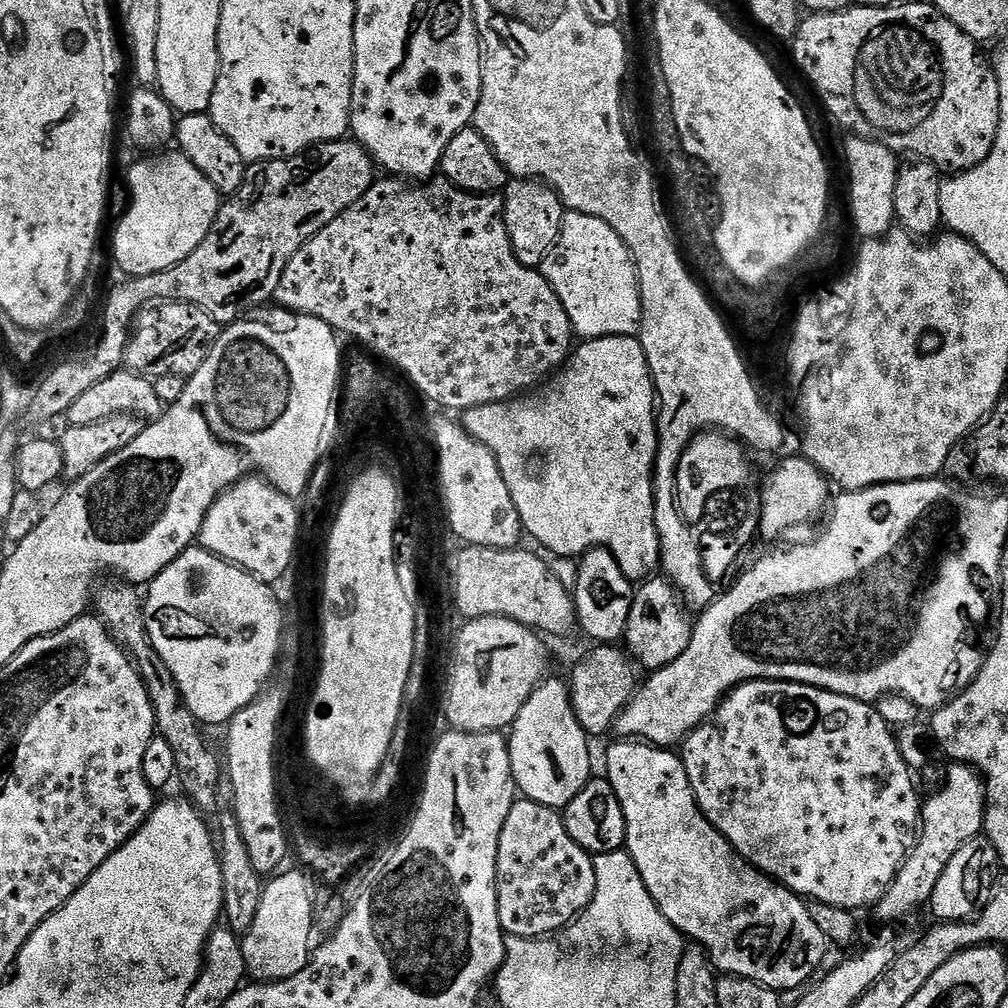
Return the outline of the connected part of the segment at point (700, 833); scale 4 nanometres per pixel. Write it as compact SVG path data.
M620 738L614 742L616 743L610 745L606 752L606 772L604 772L604 776L605 779L608 779L611 786L613 786L619 802L622 803L627 832L625 851L634 859L634 864L638 867L638 872L642 875L642 880L646 883L646 888L654 898L658 910L662 910L662 914L666 914L668 921L680 931L681 936L691 938L708 953L708 959L711 960L712 966L716 969L717 973L741 976L747 980L753 980L762 986L773 988L778 994L785 994L784 992L790 991L791 988L801 987L800 989L803 989L817 975L816 967L823 962L824 955L830 951L826 934L822 934L822 930L818 930L818 925L814 923L814 918L810 918L808 904L801 897L797 896L796 893L785 888L783 884L778 883L765 872L758 871L753 864L749 864L747 860L741 858L734 850L732 843L706 819L703 810L696 805L694 790L686 778L683 759L675 751L657 748L655 745L631 738Z

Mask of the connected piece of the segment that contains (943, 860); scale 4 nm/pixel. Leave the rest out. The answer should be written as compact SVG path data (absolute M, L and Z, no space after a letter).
M952 762L947 766L944 785L929 800L923 801L915 846L904 859L894 882L890 882L887 892L874 905L880 920L900 920L915 908L923 904L925 907L931 901L934 886L938 886L938 878L942 878L942 870L946 870L950 858L984 831L984 781L979 772L968 764Z

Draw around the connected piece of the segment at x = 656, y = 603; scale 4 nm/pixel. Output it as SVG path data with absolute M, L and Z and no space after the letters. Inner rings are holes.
M649 578L635 589L630 618L622 641L629 656L641 669L655 670L665 668L674 662L690 646L693 621L688 620L689 613L682 603L676 587L666 578Z

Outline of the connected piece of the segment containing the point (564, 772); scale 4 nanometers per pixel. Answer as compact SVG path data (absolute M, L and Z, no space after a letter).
M563 679L541 680L530 698L526 698L522 710L518 710L518 718L512 723L507 738L512 777L523 799L563 810L588 784L590 737L574 714L568 685Z

